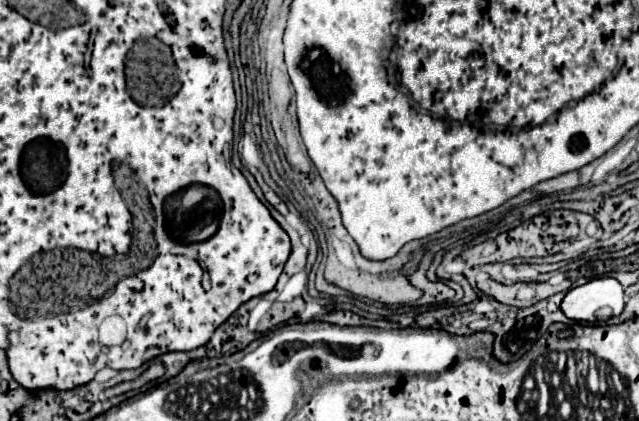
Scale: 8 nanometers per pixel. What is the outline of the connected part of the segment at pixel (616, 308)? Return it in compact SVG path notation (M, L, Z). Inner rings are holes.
M615 278L589 280L583 286L571 288L561 302L565 316L577 322L607 320L621 314L623 306L623 288Z

